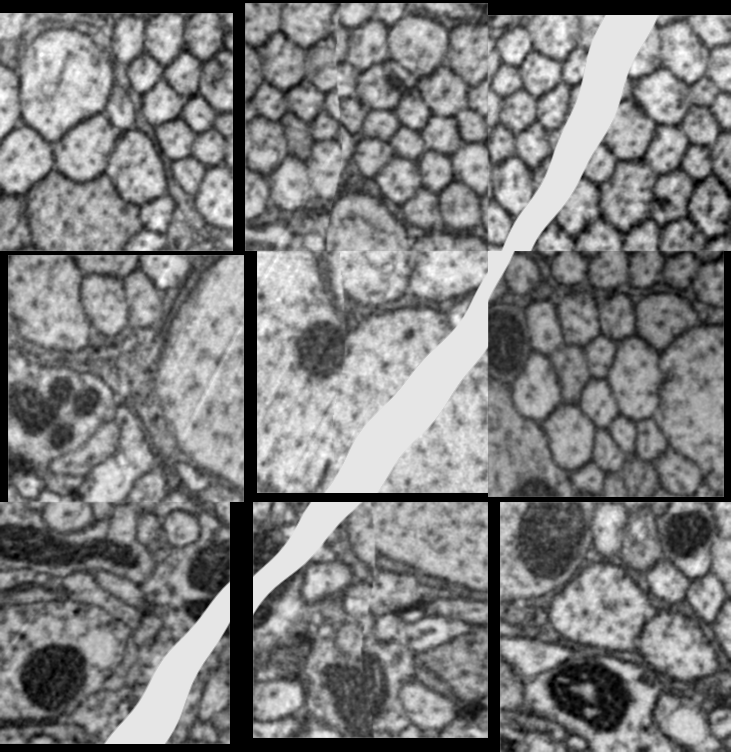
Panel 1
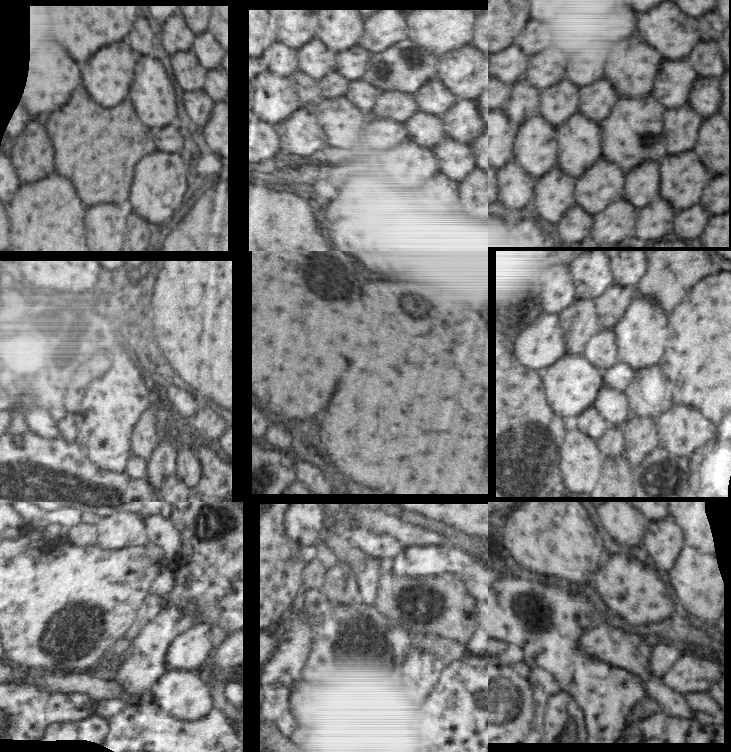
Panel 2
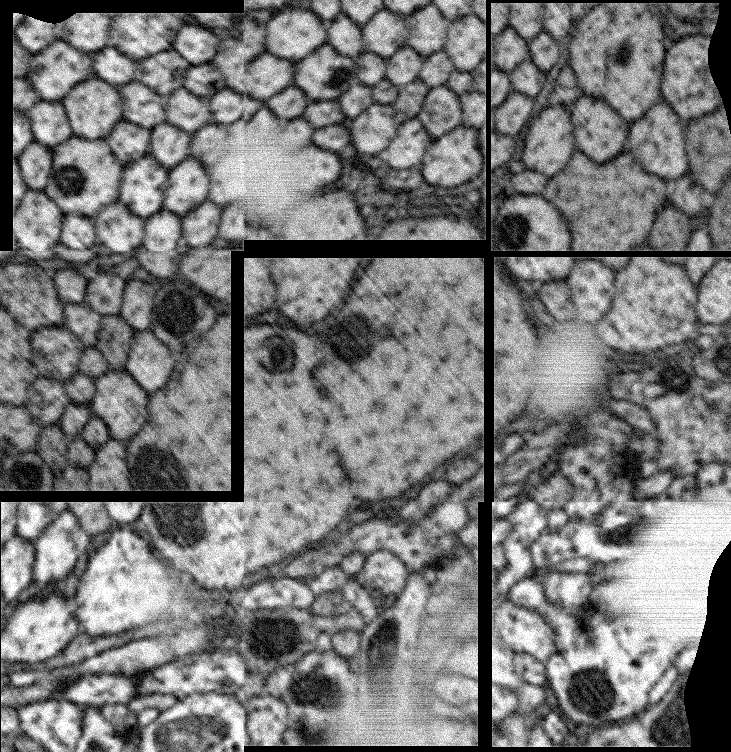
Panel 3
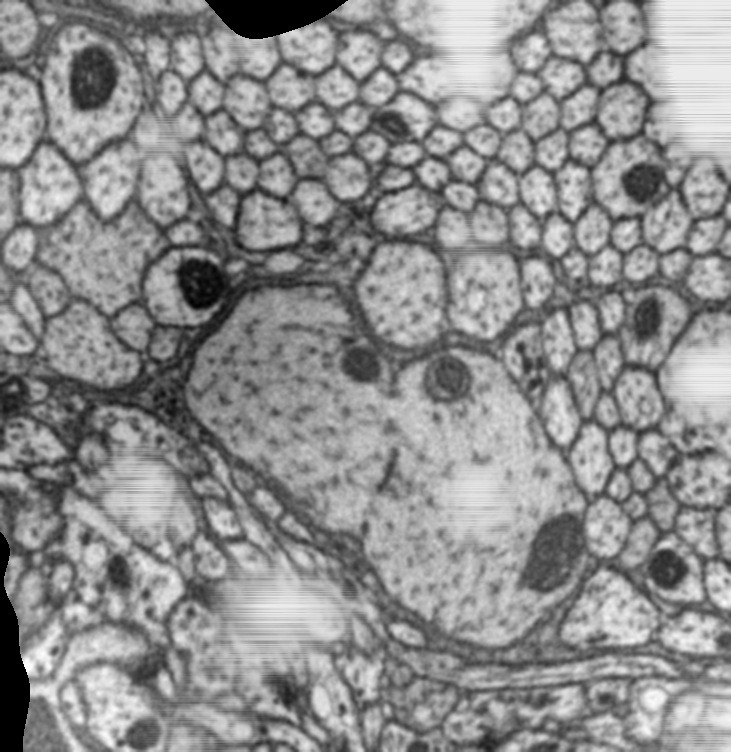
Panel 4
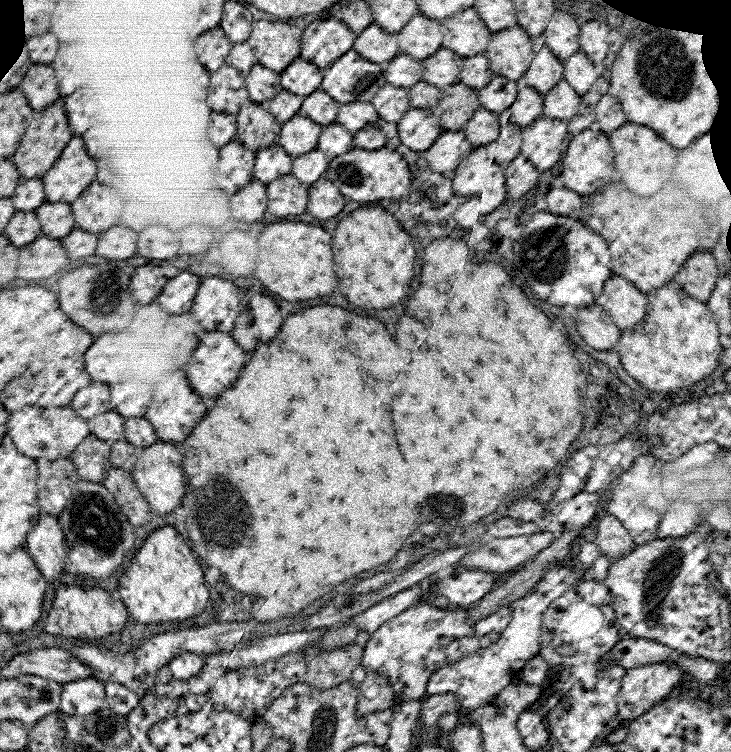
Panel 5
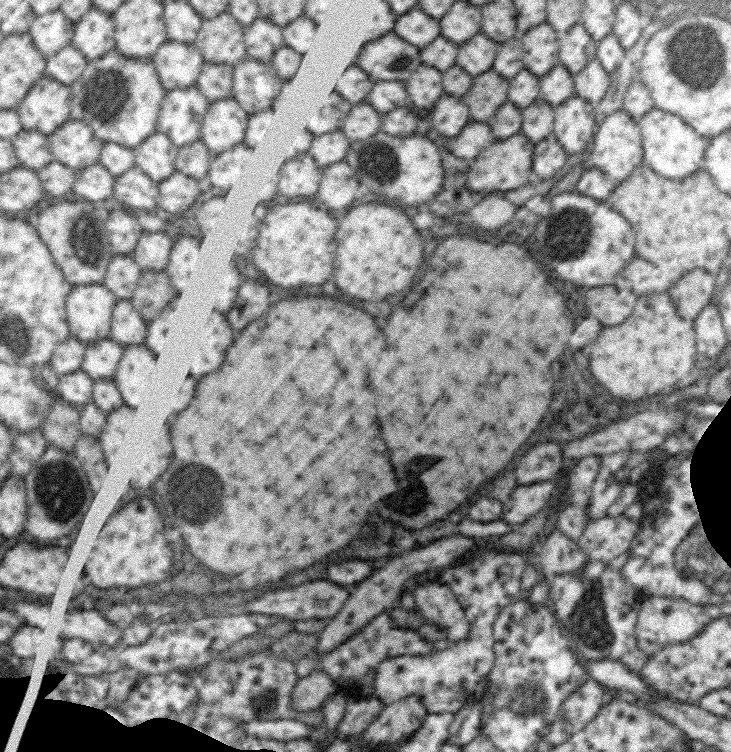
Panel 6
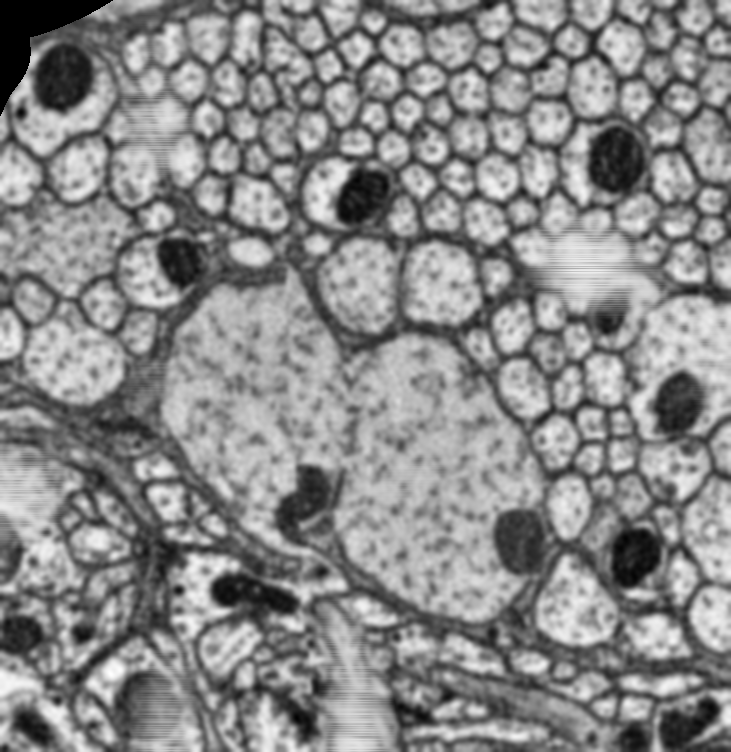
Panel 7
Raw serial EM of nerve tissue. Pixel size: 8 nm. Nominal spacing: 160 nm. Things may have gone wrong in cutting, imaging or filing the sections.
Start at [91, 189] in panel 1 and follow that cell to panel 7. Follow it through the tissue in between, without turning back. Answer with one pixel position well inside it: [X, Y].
[65, 247]

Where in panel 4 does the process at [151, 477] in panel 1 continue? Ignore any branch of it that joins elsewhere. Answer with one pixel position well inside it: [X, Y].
[183, 527]

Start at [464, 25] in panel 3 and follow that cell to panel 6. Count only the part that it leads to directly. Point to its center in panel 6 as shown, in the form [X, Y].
[540, 52]

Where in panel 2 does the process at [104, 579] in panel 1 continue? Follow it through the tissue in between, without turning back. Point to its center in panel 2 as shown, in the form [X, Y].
[160, 531]

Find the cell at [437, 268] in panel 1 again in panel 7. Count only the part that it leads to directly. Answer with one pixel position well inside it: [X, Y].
[442, 287]

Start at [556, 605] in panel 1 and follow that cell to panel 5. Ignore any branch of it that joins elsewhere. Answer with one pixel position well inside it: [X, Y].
[167, 583]

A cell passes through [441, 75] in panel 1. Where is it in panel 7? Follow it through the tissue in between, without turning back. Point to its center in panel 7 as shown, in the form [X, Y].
[427, 80]

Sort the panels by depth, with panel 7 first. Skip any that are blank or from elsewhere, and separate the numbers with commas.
7, 6, 5, 4, 3, 2, 1

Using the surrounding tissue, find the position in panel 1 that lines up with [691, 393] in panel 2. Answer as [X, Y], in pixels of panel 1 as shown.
[691, 449]

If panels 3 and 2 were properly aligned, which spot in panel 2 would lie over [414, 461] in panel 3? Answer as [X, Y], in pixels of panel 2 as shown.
[267, 392]

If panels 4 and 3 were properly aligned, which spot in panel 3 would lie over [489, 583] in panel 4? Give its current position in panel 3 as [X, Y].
[232, 538]

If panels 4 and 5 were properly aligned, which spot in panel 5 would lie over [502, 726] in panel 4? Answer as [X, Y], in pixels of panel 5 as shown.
[245, 691]

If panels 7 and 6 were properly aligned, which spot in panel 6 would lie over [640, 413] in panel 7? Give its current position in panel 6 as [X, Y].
[52, 351]

